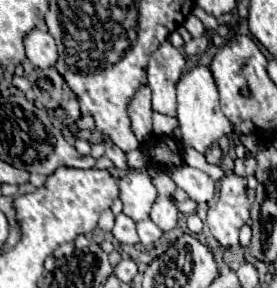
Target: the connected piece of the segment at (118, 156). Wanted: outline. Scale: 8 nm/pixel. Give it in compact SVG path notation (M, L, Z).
M106 142L106 156L116 164L116 168L126 168L126 162L128 162L126 152L120 150L114 142Z

